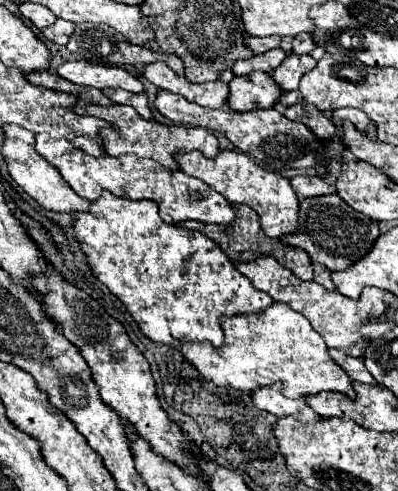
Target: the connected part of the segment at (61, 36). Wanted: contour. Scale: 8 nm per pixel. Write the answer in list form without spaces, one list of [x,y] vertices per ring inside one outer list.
[[[57,20],[53,26],[47,26],[41,30],[41,34],[55,42],[55,44],[61,44],[65,46],[67,40],[69,40],[69,32],[73,32],[73,22],[67,22],[67,20]]]

